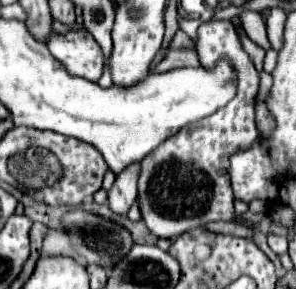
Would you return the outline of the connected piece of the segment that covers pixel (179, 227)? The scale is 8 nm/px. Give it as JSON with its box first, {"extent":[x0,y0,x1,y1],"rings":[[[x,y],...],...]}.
{"extent":[138,21,258,237],"rings":[[[206,21],[196,33],[196,51],[204,67],[214,65],[220,57],[232,57],[238,71],[236,97],[216,113],[186,125],[180,133],[166,139],[158,149],[142,159],[138,179],[140,209],[148,229],[156,237],[178,237],[208,221],[232,221],[234,195],[230,187],[230,155],[248,149],[256,137],[254,125],[254,97],[258,93],[258,71],[242,49],[238,35],[230,21]]]}

